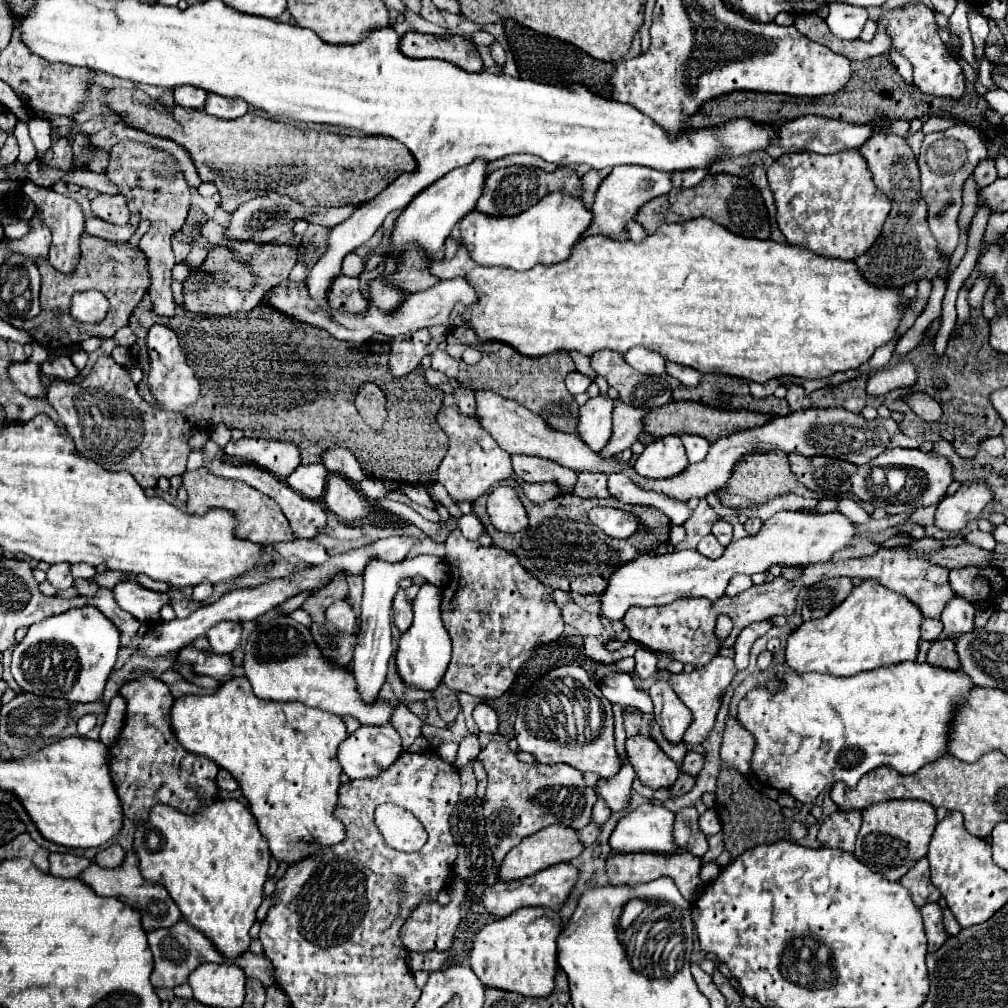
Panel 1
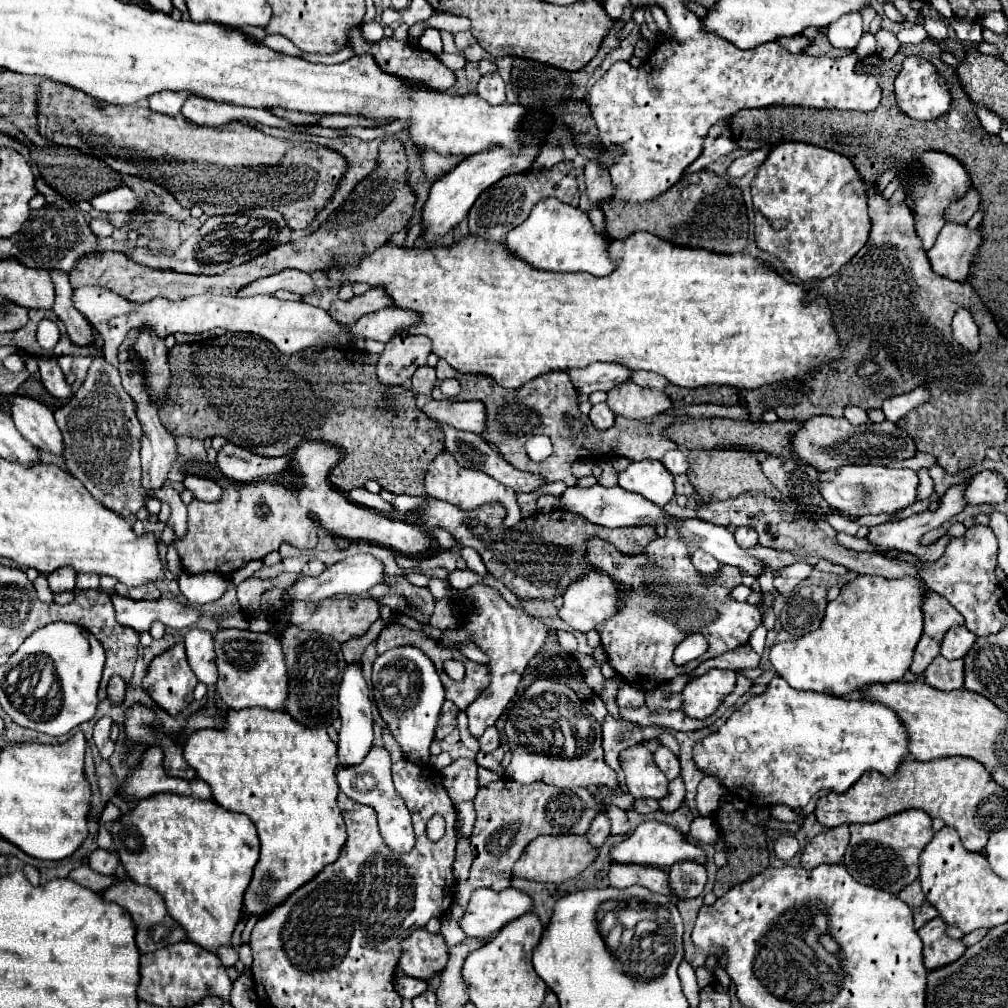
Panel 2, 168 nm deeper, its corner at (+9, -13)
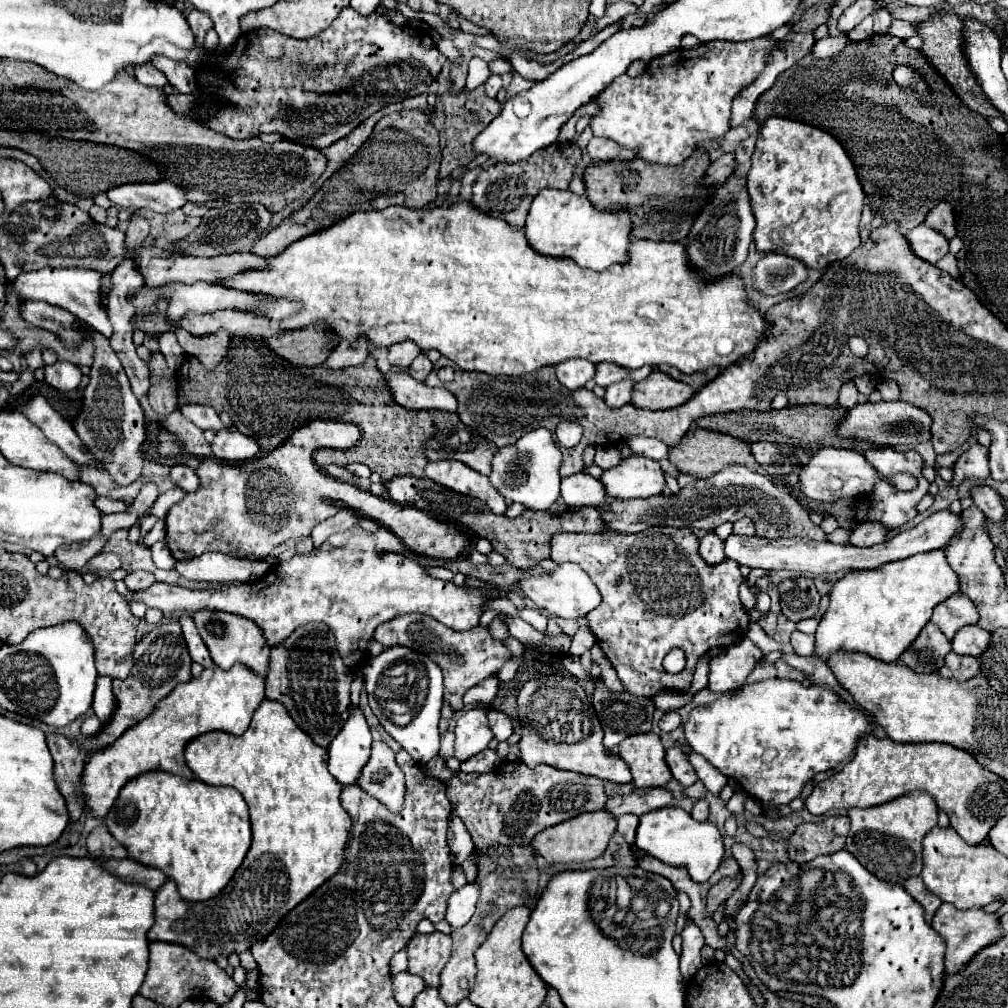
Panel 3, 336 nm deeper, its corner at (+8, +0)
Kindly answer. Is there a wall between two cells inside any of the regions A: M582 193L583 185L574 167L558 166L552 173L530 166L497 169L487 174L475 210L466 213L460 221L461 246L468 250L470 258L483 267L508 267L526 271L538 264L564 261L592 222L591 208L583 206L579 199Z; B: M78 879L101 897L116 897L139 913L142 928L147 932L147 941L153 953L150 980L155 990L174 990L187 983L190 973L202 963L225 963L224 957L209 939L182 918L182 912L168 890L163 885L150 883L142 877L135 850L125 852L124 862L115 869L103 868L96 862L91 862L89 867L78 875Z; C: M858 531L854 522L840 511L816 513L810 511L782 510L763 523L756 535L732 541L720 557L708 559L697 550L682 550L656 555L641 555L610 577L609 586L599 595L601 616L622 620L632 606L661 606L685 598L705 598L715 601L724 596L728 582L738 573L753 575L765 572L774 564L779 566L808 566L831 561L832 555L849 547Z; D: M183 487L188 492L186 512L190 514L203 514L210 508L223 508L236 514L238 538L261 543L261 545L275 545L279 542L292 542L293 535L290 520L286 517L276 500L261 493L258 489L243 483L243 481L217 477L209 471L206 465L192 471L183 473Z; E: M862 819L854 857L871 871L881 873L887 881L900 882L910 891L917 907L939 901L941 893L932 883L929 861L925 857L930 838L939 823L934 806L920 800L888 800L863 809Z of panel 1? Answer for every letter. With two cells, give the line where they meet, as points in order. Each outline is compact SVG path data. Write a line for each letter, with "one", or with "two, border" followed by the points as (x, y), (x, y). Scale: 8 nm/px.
A: two, border (578, 198), (554, 191), (513, 215), (498, 216), (475, 210)
B: two, border (181, 918), (174, 924), (154, 928), (147, 932)
C: one
D: one
E: two, border (924, 857), (922, 856), (899, 881)

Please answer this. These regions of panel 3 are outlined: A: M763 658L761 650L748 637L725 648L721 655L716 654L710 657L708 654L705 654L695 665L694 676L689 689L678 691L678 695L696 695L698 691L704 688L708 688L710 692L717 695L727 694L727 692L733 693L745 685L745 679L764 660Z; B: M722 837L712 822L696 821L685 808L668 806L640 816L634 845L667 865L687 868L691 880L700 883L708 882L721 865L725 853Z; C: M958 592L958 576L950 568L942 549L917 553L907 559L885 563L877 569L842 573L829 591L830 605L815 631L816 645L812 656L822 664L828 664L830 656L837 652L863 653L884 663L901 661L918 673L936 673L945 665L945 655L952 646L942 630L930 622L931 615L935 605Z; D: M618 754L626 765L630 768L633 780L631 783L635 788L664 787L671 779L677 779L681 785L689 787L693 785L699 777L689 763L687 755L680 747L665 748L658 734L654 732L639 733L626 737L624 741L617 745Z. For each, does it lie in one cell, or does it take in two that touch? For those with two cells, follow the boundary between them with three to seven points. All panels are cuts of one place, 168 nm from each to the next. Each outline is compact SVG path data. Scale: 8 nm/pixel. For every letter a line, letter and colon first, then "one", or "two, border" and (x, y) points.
A: two, border (710, 657), (707, 660), (707, 687)
B: one
C: two, border (929, 622), (919, 631), (902, 653), (899, 657), (900, 660)
D: two, border (665, 748), (664, 760), (673, 778)

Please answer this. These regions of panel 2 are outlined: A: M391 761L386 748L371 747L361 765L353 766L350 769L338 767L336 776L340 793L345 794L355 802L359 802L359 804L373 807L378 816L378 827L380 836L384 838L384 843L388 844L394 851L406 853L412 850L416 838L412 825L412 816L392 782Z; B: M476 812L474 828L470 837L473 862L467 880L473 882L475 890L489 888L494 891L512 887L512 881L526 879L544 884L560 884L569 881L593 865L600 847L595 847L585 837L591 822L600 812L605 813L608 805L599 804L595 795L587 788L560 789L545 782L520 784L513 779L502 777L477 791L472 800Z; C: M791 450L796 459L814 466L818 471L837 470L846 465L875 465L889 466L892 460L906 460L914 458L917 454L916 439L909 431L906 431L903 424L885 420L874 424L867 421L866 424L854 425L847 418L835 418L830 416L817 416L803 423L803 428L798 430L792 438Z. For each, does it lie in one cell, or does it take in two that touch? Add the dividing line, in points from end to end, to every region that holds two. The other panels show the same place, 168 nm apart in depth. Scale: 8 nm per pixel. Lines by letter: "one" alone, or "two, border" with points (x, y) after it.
A: one
B: two, border (584, 835), (544, 834), (535, 837), (513, 865), (512, 875), (515, 879)
C: one

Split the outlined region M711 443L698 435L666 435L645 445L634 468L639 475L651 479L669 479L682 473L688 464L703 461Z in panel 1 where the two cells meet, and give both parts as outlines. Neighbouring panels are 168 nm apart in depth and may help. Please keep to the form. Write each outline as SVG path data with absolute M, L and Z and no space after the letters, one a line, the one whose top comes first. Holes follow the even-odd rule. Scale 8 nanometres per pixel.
M681 436L655 438L645 447L634 463L636 472L643 477L669 479L688 467L688 456Z
M698 435L681 436L684 448L686 448L686 456L688 456L689 464L703 461L708 455L711 443L706 438Z

